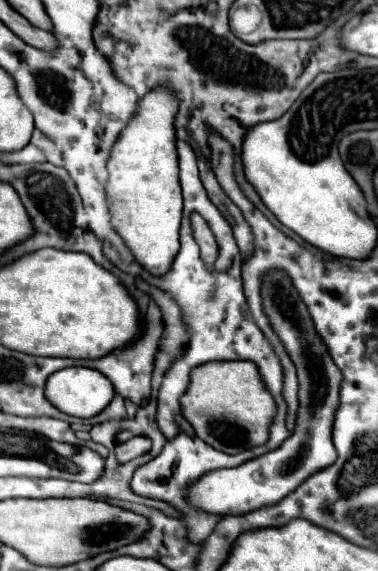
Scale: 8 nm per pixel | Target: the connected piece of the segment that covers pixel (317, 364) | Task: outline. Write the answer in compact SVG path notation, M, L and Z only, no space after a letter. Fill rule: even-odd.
M274 270L264 278L262 300L264 300L264 312L268 314L274 330L278 332L290 358L296 364L298 382L300 382L298 422L294 434L280 448L264 456L258 456L254 460L248 460L236 468L214 470L202 476L196 484L192 484L190 504L214 514L224 514L224 516L244 514L244 512L252 512L254 508L272 506L280 502L288 490L296 490L306 480L306 476L336 462L336 450L332 444L332 424L338 404L342 372L336 368L336 364L332 364L332 358L328 356L324 342L314 330L312 318L304 302L300 300L298 292L294 290L292 282L284 272Z

